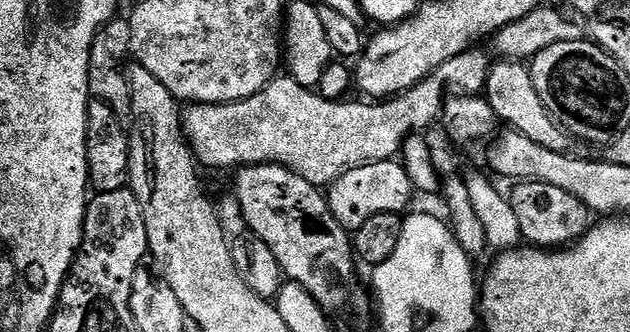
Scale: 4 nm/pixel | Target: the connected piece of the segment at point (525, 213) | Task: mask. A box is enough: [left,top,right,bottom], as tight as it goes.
[509,182,593,250]

